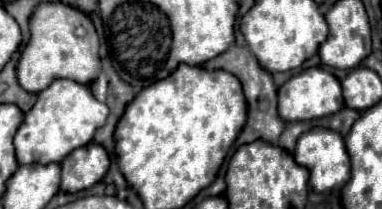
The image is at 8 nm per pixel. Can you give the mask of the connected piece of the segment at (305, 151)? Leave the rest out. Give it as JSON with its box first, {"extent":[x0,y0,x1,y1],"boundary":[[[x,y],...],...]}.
{"extent":[293,128,351,192],"boundary":[[[315,128],[315,130],[305,132],[299,138],[293,156],[301,166],[305,166],[309,170],[309,186],[315,192],[327,192],[327,190],[333,190],[333,188],[341,188],[351,176],[351,162],[349,162],[343,138],[333,130]]]}

